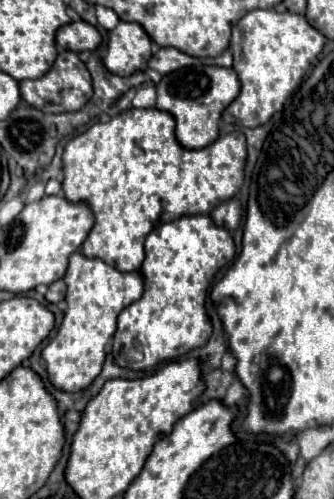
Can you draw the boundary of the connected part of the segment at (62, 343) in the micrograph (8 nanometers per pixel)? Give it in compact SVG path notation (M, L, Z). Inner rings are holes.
M82 252L70 256L66 270L66 314L56 338L42 350L46 370L56 388L78 392L88 388L100 374L106 360L106 344L116 332L118 314L144 292L144 276L140 272L120 272L100 258L86 258Z

